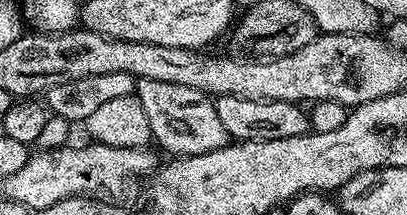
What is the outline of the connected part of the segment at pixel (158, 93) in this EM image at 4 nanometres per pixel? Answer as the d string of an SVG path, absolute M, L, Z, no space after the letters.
M140 79L136 83L136 94L148 117L153 142L159 143L164 150L171 151L171 156L212 153L231 142L228 129L224 129L214 108L214 99L206 92L168 81Z

